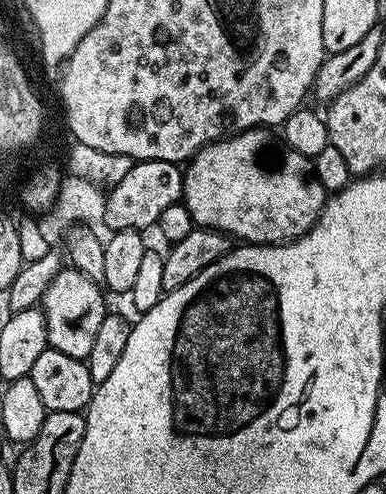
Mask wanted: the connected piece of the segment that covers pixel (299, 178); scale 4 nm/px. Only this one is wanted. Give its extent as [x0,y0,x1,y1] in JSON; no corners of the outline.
[181,130,328,245]

